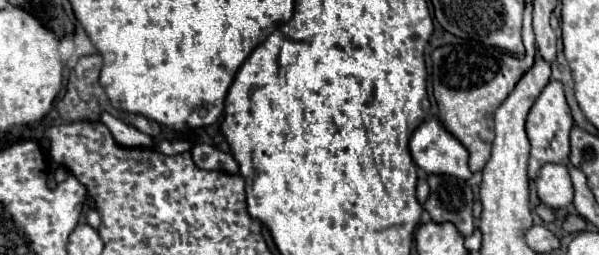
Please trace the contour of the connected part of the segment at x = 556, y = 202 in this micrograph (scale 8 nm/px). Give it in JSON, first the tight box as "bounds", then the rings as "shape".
{"bounds":[536,163,572,209],"shape":[[[554,163],[544,165],[536,177],[536,189],[544,205],[552,209],[568,207],[572,203],[572,181],[568,167]]]}

